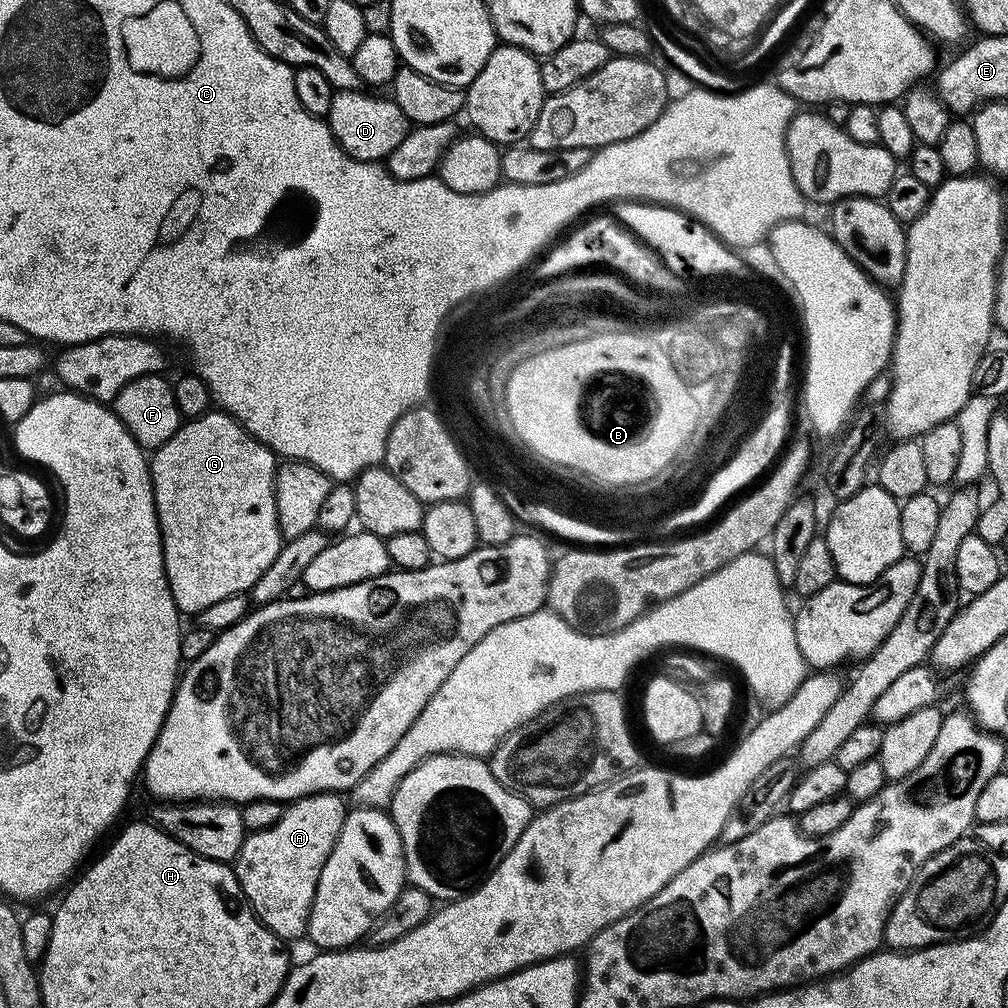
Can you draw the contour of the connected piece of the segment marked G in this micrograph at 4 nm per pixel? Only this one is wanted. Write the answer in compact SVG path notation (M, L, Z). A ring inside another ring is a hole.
M209 410L202 416L194 416L185 419L180 428L163 444L155 449L150 456L152 470L152 489L154 490L154 502L156 503L156 517L160 523L160 537L164 547L164 569L170 586L170 594L174 598L176 607L181 613L198 614L206 610L213 602L222 598L230 598L247 593L256 585L258 578L266 574L266 566L278 558L278 550L282 543L280 527L278 526L278 510L276 509L276 469L278 457L271 452L262 442L258 442L236 421L236 419L223 410Z

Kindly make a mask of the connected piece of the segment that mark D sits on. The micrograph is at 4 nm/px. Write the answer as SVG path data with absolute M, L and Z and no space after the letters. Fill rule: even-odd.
M366 90L337 91L330 102L326 117L328 125L332 127L336 143L355 160L387 161L394 146L398 146L398 142L402 142L410 130L406 114L402 114L402 110L398 110L396 103L387 95L380 95L384 94L371 94Z

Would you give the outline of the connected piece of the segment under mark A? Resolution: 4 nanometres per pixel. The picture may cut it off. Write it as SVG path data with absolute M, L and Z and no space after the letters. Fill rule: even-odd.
M315 792L293 800L268 829L249 831L238 850L234 861L238 886L242 886L242 894L252 913L280 940L303 941L307 937L310 910L314 906L318 878L322 878L322 866L326 866L326 858L330 858L330 850L334 850L334 842L338 842L338 834L350 811L346 800L344 805L344 800L345 797L338 792Z

